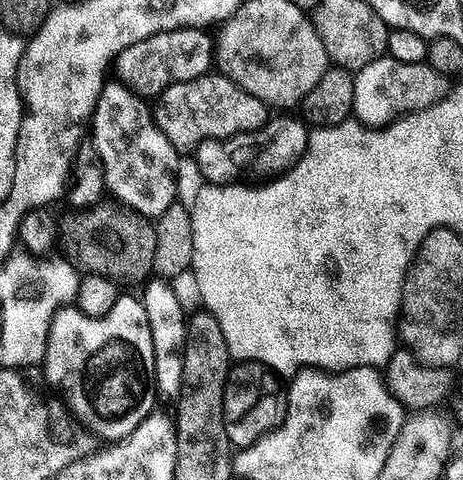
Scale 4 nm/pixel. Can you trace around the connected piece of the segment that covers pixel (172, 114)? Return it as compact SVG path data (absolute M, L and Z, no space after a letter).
M222 74L198 76L189 82L170 84L164 92L160 92L153 104L157 126L180 150L193 150L202 140L226 140L232 136L241 136L244 132L255 132L263 127L269 119L269 106L261 98L249 94L241 86Z

